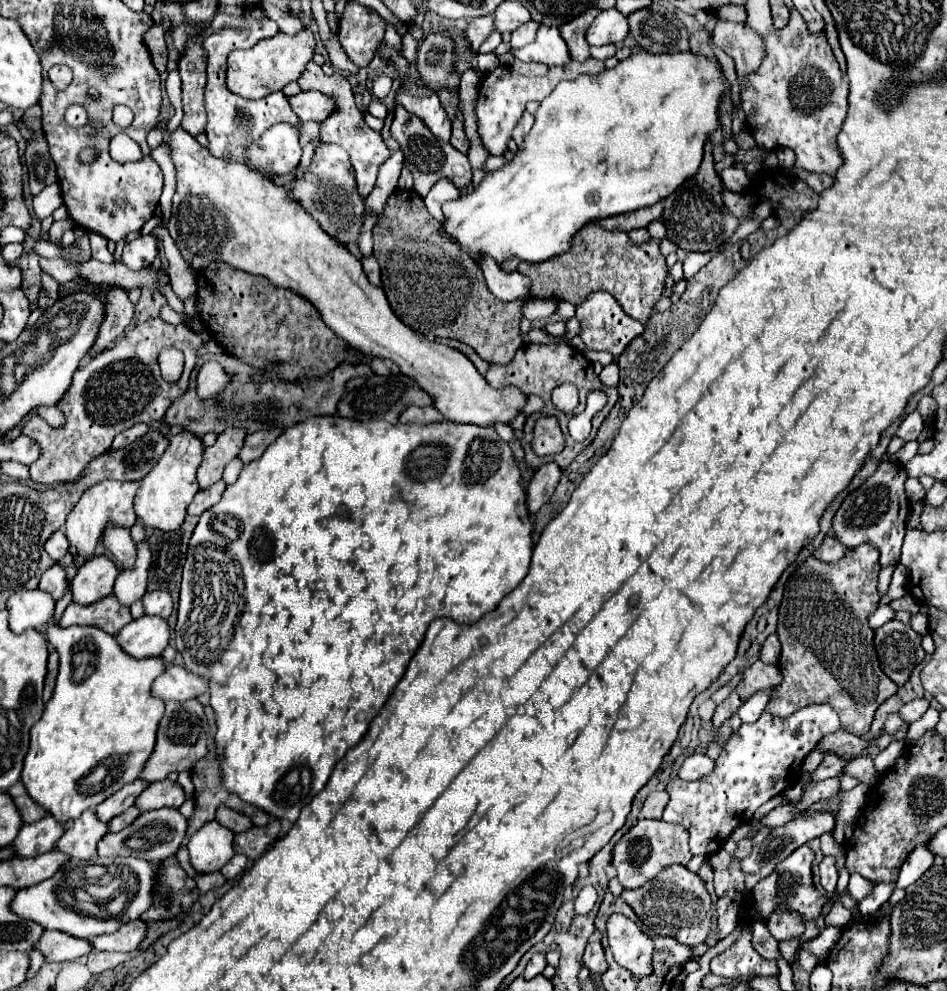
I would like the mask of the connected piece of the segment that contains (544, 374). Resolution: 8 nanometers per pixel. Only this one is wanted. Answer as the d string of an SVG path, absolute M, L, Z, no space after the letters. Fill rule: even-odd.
M523 344L523 346L517 350L515 358L513 358L509 364L505 364L505 366L493 366L493 364L491 364L491 366L489 366L489 372L487 372L487 380L489 380L489 384L491 384L493 388L515 386L515 388L519 388L525 396L537 394L537 396L545 402L543 410L541 410L539 414L531 414L531 416L527 418L525 426L523 426L523 434L525 434L525 436L523 436L523 440L521 440L521 446L523 446L523 450L525 450L525 462L527 462L527 466L529 466L531 470L537 470L537 468L541 468L541 466L547 464L547 462L555 462L561 470L567 470L569 464L575 460L575 456L577 456L585 446L591 444L591 440L595 438L595 434L597 434L601 422L605 420L605 416L609 414L609 410L615 406L615 402L617 402L617 398L619 398L617 388L603 386L601 380L599 380L599 376L595 376L595 372L593 372L593 364L587 362L587 358L585 358L583 354L579 354L577 348L571 348L571 346L567 346L567 344L559 344L559 346L557 346L557 344L549 344L549 346ZM563 382L571 382L571 384L575 384L577 390L579 390L579 406L577 406L573 412L569 412L569 414L557 410L557 408L553 406L553 402L551 402L551 392L553 392L553 388L561 386ZM591 390L601 390L601 392L605 392L605 394L607 394L607 404L605 404L605 408L603 408L603 416L593 416L593 430L591 430L589 438L587 438L585 442L575 442L573 438L569 438L567 422L569 422L569 418L575 416L577 412L583 412L583 410L585 410L585 400L587 400L587 394L589 394ZM545 414L557 416L559 426L561 426L561 430L563 430L563 434L565 434L565 452L561 452L561 454L557 454L557 456L539 458L539 456L535 456L533 450L531 450L531 438L533 438L533 424L535 424L535 420L541 418L541 416L545 416Z

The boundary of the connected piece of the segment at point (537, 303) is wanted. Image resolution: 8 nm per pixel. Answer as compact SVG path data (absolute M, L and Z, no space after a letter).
M529 299L524 302L522 314L529 320L546 318L552 315L557 308L557 302L548 299Z

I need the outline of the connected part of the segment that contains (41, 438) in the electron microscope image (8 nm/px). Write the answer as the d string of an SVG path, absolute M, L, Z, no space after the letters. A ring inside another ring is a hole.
M151 318L121 336L113 348L95 354L75 372L65 400L57 406L63 410L67 424L55 430L41 416L31 416L31 420L25 424L23 434L37 440L43 452L41 460L29 466L31 480L49 486L73 482L93 458L111 450L111 442L121 430L131 428L135 422L151 424L161 420L171 402L187 392L189 374L197 362L195 352L201 346L201 338L185 324L173 326L161 318ZM165 346L175 346L184 354L183 376L177 384L167 384L159 372L157 354Z

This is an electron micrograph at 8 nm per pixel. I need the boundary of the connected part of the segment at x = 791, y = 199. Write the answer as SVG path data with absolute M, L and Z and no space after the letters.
M773 168L773 170L759 170L753 178L751 184L745 192L731 192L731 190L723 190L723 204L725 208L729 208L729 212L737 218L743 218L749 214L751 206L757 206L763 200L769 200L773 206L773 214L781 220L781 224L791 230L795 224L801 222L805 212L811 212L817 208L817 194L799 178L795 178L793 174L789 174L789 170L785 168Z

